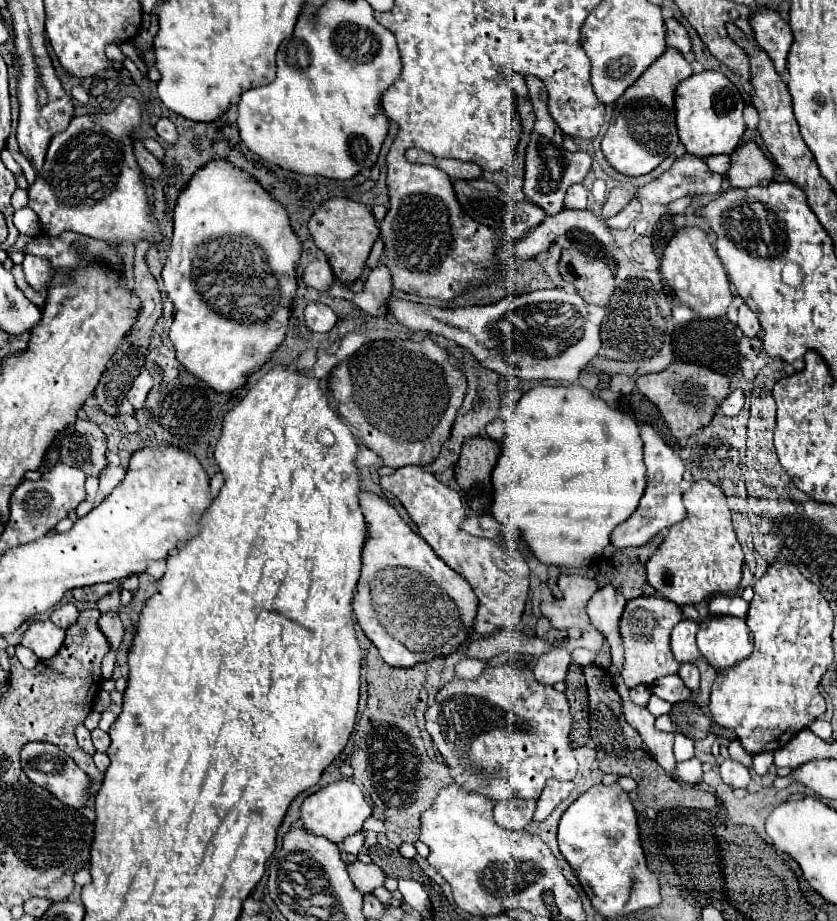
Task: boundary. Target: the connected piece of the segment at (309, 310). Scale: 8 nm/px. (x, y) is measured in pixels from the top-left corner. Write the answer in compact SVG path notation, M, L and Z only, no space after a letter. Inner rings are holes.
M313 302L305 308L305 324L311 332L325 334L335 326L335 322L337 322L335 312L321 302Z

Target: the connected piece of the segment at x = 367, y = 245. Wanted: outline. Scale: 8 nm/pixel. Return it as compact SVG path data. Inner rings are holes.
M331 198L323 202L321 210L311 216L309 230L315 238L315 244L327 254L335 278L343 284L353 284L361 276L373 242L379 236L379 228L371 210L365 204L353 202L349 198Z

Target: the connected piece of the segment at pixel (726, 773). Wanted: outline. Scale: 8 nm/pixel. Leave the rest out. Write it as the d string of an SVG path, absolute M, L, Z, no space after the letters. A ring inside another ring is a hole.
M725 760L721 766L719 766L719 772L721 772L721 778L727 786L731 788L747 788L747 784L751 782L751 776L749 776L749 770L735 762L735 760Z

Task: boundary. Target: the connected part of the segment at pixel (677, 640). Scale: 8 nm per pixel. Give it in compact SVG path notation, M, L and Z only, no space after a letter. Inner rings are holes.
M683 618L671 632L671 652L677 662L695 662L701 658L701 652L695 644L695 634L697 634L699 624L693 620Z

